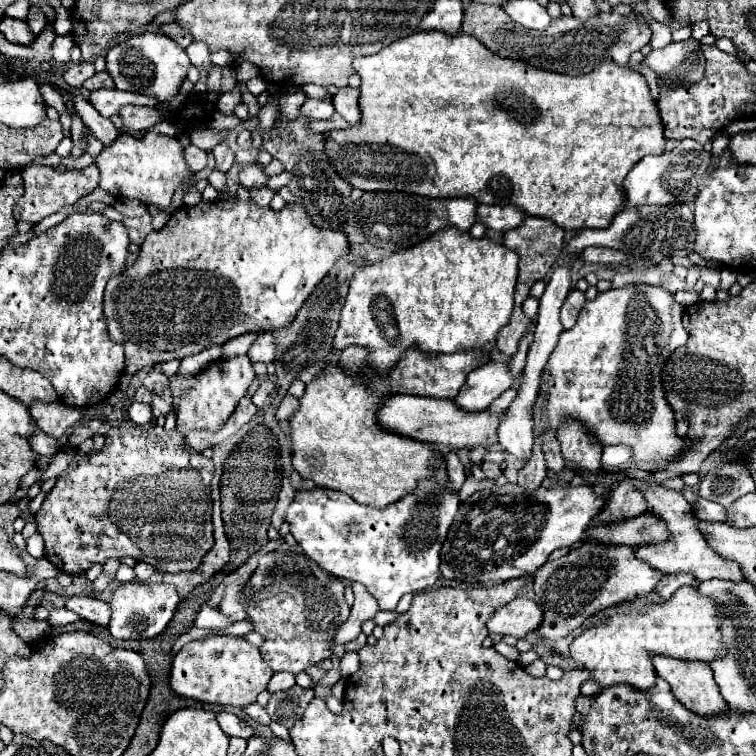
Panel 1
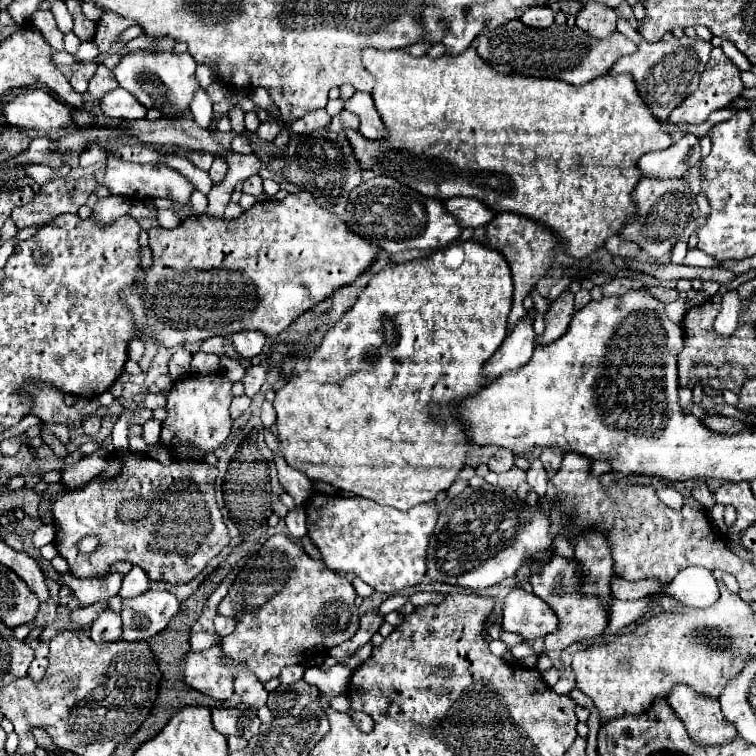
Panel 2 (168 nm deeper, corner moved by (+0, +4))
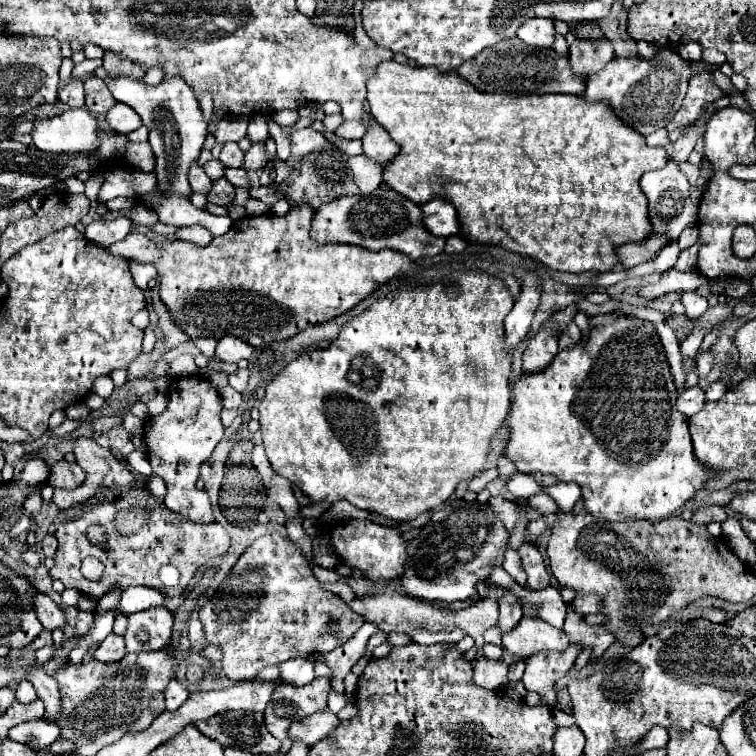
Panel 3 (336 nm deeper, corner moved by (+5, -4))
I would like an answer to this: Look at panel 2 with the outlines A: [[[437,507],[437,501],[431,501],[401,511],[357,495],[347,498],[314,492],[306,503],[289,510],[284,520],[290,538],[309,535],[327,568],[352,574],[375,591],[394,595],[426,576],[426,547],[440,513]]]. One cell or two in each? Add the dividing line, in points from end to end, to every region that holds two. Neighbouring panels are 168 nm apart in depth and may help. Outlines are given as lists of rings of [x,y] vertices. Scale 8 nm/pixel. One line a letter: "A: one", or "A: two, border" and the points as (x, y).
A: two, border (306, 503), (305, 522), (307, 533)

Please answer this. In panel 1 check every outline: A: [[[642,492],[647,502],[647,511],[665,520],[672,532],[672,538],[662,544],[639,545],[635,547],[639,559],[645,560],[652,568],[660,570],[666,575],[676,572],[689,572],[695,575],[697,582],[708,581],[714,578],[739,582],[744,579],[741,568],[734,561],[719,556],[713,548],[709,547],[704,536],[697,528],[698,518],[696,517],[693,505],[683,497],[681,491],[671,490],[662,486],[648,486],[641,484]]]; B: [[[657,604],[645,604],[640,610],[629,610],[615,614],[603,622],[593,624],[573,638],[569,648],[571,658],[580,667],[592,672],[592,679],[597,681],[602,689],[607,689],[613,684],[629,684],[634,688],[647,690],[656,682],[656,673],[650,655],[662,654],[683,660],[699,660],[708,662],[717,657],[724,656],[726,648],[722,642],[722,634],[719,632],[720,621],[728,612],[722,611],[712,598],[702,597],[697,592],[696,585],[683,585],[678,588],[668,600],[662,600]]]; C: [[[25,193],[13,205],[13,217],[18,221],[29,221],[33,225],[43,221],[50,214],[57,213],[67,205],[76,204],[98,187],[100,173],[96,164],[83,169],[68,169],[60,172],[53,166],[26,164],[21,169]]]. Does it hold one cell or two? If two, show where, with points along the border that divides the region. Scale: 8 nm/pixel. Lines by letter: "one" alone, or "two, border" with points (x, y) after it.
A: one
B: one
C: one

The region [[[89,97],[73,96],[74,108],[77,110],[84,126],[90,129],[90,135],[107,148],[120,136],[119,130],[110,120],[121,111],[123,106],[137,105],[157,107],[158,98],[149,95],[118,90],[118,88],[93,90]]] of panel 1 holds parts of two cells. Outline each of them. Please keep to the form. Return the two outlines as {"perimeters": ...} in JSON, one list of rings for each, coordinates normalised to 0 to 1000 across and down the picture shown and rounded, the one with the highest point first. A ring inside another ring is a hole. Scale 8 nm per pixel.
{"perimeters":[[[[156,116],[123,119],[120,126],[115,128],[123,143],[139,153],[147,156],[160,147],[163,140],[181,139],[181,140],[198,140],[208,142],[212,136],[209,130],[197,126],[184,124],[181,122],[171,122],[156,119]]],[[[98,126],[95,131],[98,143],[110,159],[110,163],[112,163],[111,167],[119,171],[119,179],[131,185],[139,196],[149,190],[155,181],[159,180],[159,176],[146,156],[139,156],[139,153],[131,151],[114,128]]]]}

